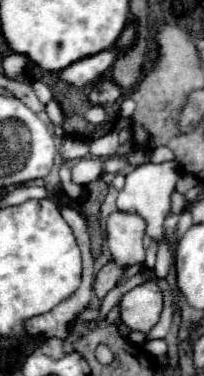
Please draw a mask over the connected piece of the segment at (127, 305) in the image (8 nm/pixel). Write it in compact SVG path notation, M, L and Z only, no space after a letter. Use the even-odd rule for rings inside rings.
M154 281L142 283L128 291L122 299L122 321L140 333L148 333L160 319L164 295Z

